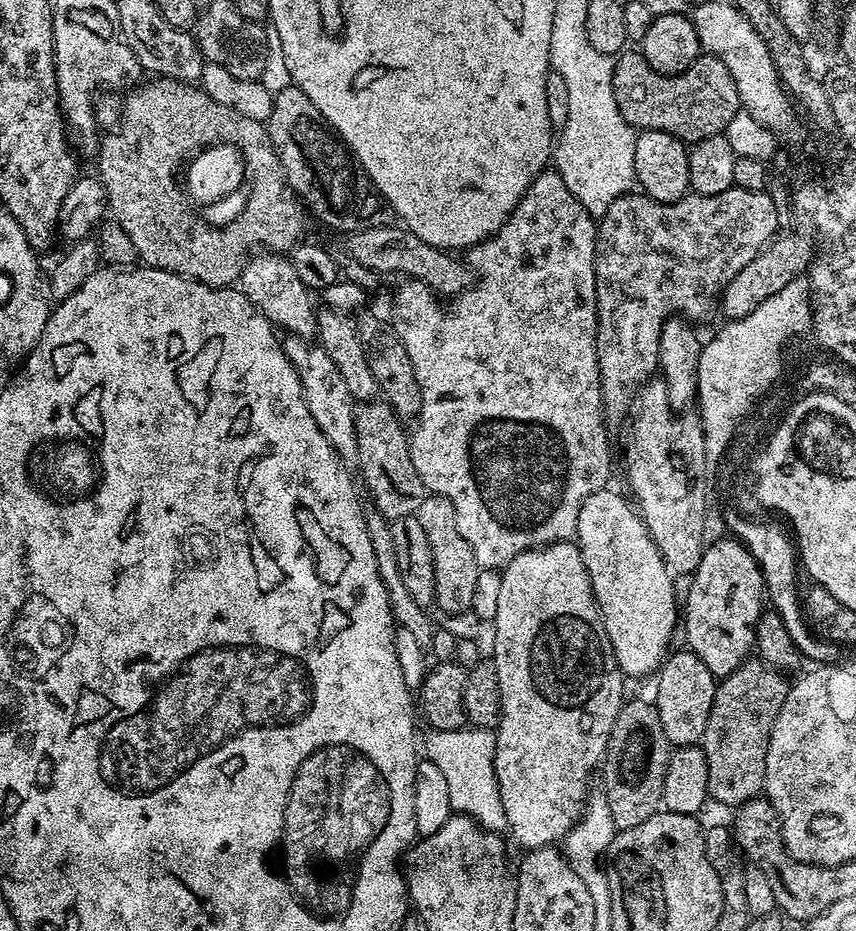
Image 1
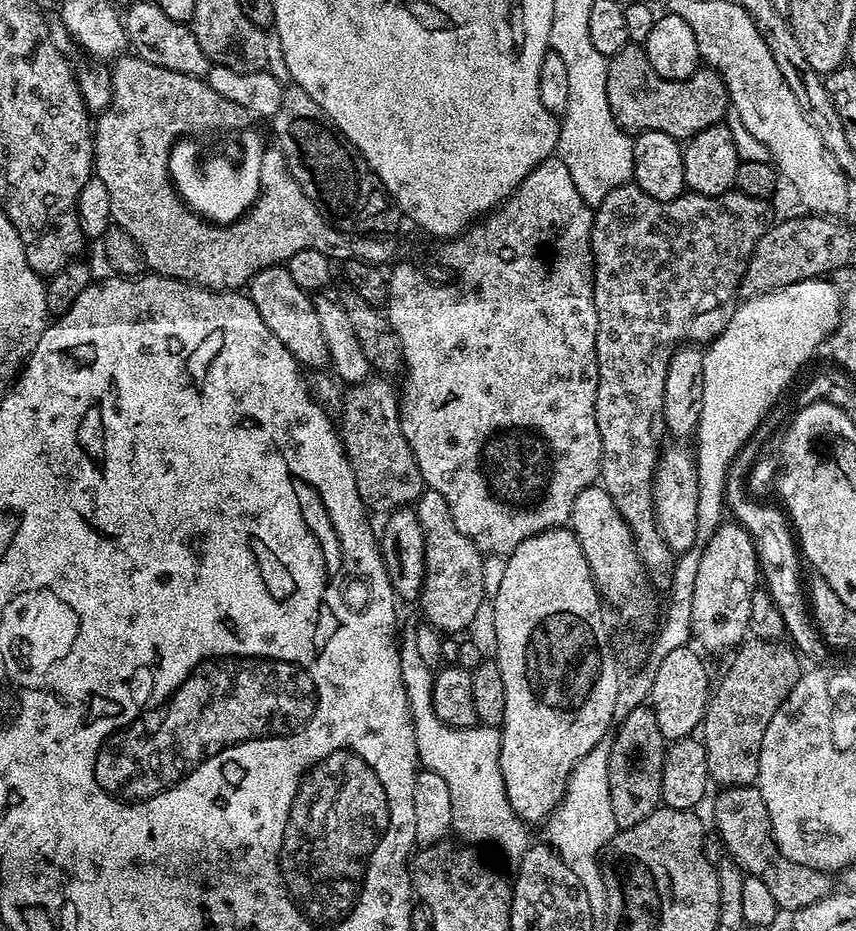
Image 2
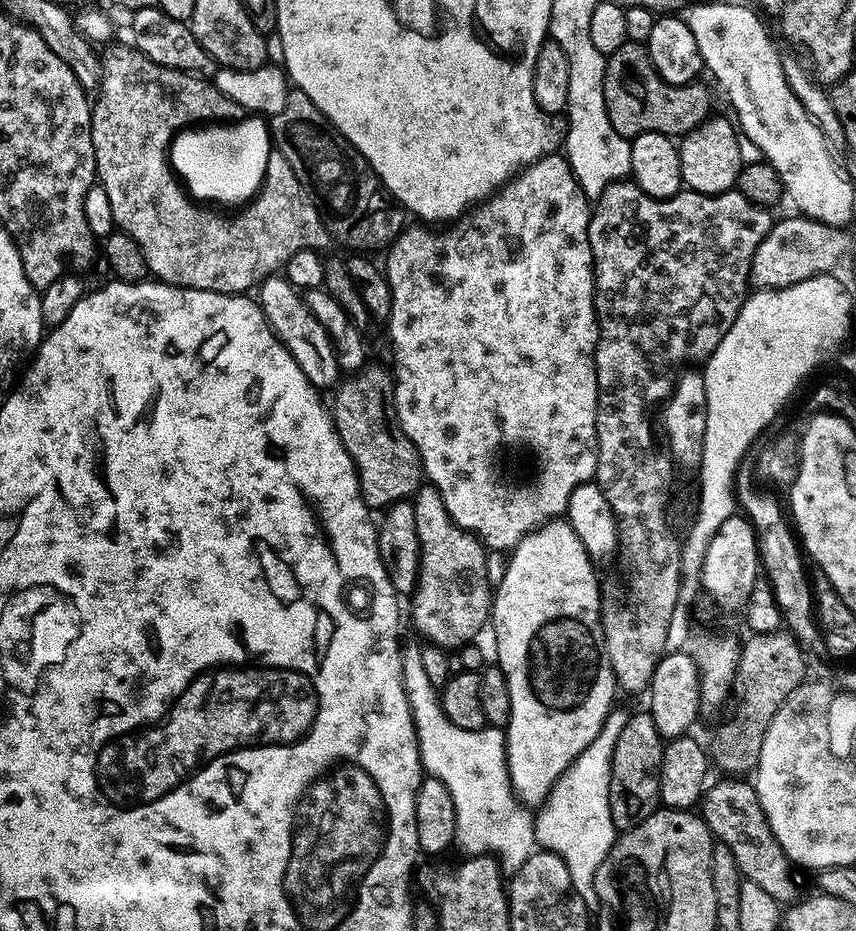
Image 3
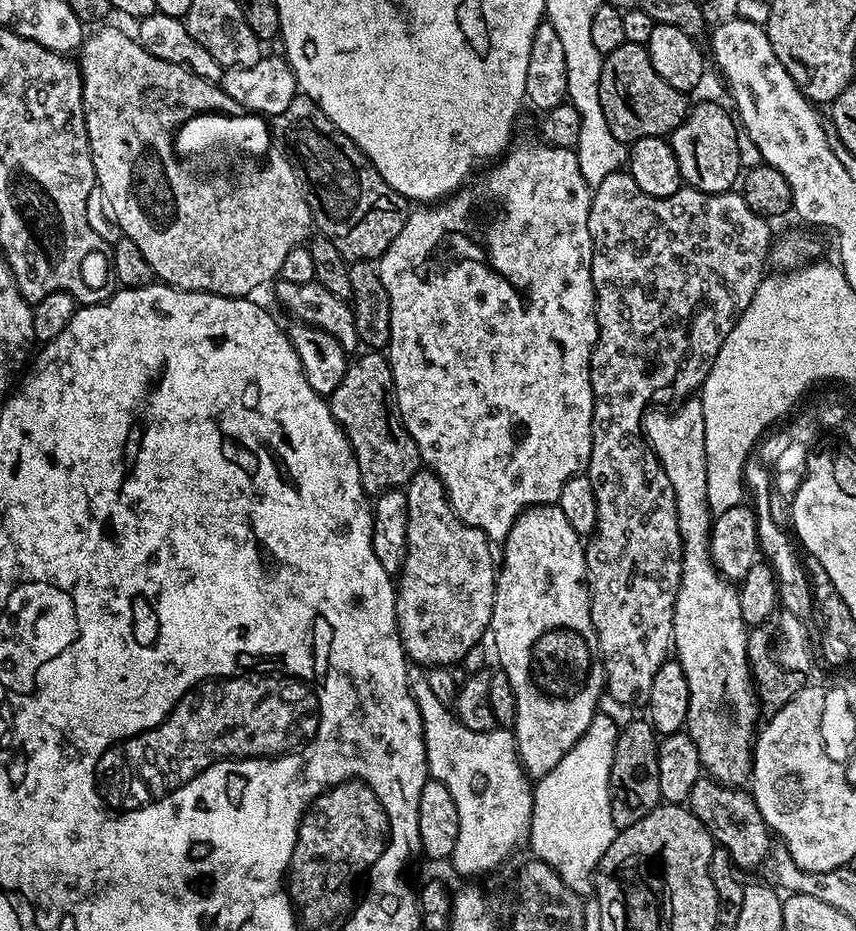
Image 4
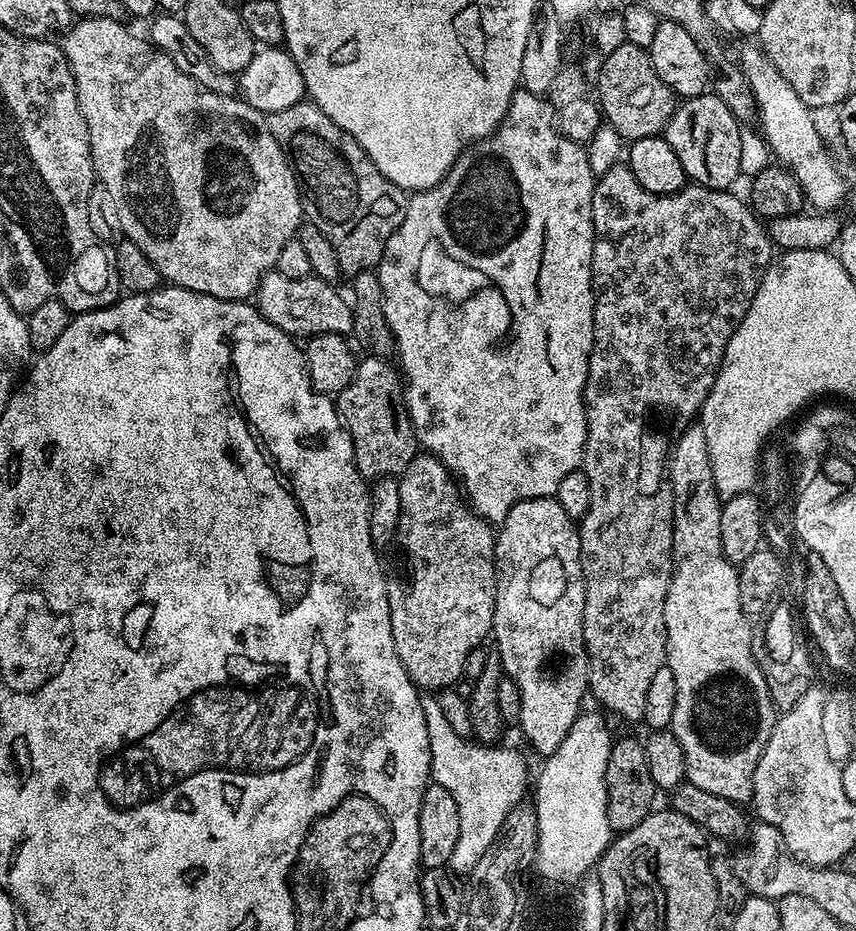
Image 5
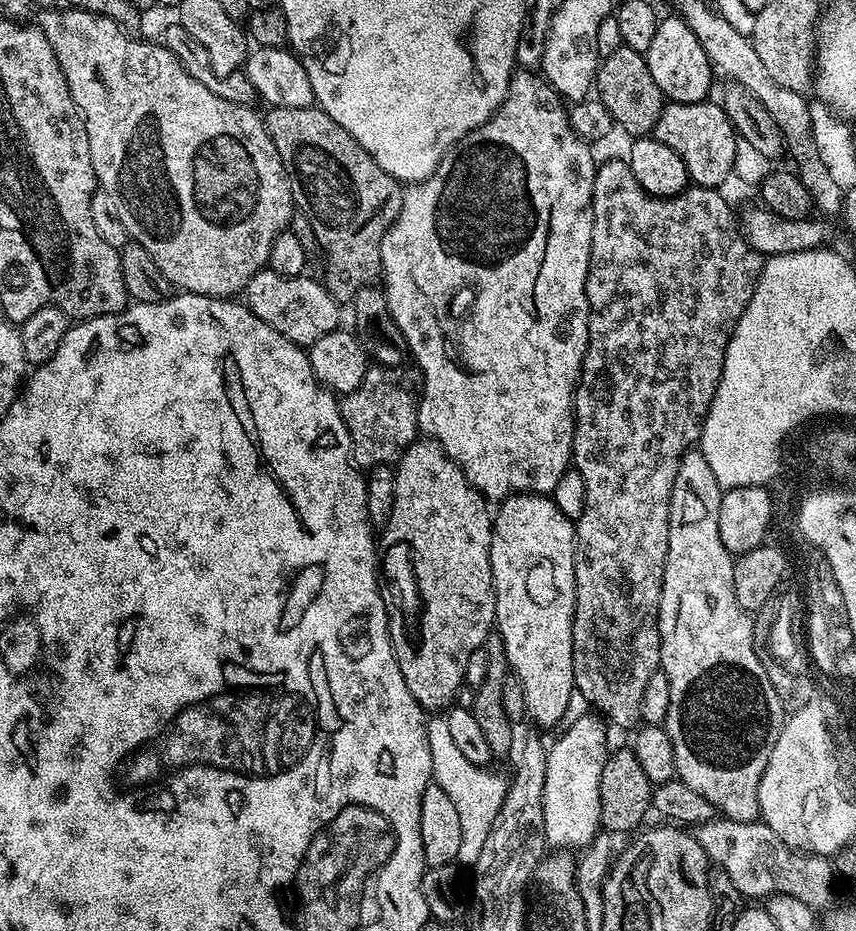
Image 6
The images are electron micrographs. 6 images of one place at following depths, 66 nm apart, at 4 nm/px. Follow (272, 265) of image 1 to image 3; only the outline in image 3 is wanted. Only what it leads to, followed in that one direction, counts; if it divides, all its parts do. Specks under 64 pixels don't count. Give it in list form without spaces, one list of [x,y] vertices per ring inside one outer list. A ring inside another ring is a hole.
[[[280,274],[264,279],[258,286],[259,292],[258,303],[268,319],[268,324],[276,337],[284,343],[294,362],[298,362],[302,374],[306,374],[306,378],[317,390],[325,390],[324,388],[328,387],[331,389],[342,376],[336,348],[332,345],[330,334],[322,326],[322,322],[318,322],[314,314],[310,314],[303,295]]]

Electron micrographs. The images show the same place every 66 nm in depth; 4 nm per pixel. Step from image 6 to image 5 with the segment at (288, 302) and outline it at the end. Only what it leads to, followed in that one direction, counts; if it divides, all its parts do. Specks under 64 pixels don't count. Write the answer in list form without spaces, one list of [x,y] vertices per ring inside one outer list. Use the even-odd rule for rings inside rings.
[[[275,270],[267,272],[254,293],[255,307],[274,326],[293,338],[311,338],[322,334],[347,337],[352,330],[352,305],[340,297],[335,283],[328,283],[316,275],[306,278],[285,278]]]

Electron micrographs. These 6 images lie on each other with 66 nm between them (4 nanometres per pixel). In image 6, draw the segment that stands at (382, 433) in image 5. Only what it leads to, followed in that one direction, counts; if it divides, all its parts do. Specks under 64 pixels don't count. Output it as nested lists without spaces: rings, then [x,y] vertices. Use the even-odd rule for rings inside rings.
[[[384,366],[369,367],[358,390],[339,397],[340,413],[352,443],[352,463],[361,470],[379,464],[395,465],[400,455],[418,438],[417,405]]]

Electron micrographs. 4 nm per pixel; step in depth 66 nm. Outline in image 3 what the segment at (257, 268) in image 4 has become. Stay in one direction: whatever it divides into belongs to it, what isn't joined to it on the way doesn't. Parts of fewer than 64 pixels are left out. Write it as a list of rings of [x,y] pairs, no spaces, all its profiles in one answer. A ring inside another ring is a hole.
[[[113,43],[111,46],[108,46],[113,46],[113,48],[108,48],[105,52],[102,52],[102,78],[99,89],[94,96],[94,103],[92,104],[92,141],[94,142],[96,174],[98,183],[104,187],[106,195],[110,197],[110,210],[114,210],[117,229],[130,234],[130,238],[134,238],[134,242],[138,242],[138,246],[142,246],[142,254],[146,254],[149,273],[157,281],[165,284],[177,284],[180,288],[193,288],[194,290],[206,290],[207,292],[244,294],[249,290],[255,289],[268,276],[277,275],[283,269],[284,265],[288,263],[288,260],[294,258],[294,254],[298,254],[298,250],[306,250],[307,248],[324,250],[324,247],[330,244],[325,217],[322,215],[322,212],[320,216],[319,210],[300,193],[302,191],[302,185],[300,179],[296,176],[295,170],[290,166],[290,162],[286,162],[286,158],[282,153],[275,150],[269,154],[268,168],[265,170],[264,181],[260,185],[259,191],[251,203],[241,207],[237,211],[241,211],[237,216],[223,216],[220,212],[211,212],[208,209],[211,207],[201,206],[197,203],[182,187],[181,181],[169,164],[169,144],[172,142],[176,133],[180,132],[181,129],[187,129],[189,126],[196,126],[201,122],[231,122],[241,120],[246,116],[244,108],[238,106],[238,102],[230,102],[230,98],[226,98],[226,94],[219,92],[211,79],[199,74],[179,72],[178,70],[170,70],[166,66],[158,66],[158,62],[150,62],[150,58],[143,56],[135,46],[129,46],[127,43],[125,43],[126,45],[115,44]]]

